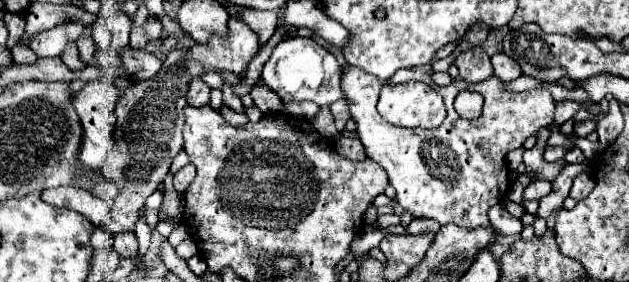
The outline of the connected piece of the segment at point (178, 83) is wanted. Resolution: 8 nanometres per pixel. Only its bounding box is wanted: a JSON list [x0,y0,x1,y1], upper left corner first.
[111,17,259,231]

